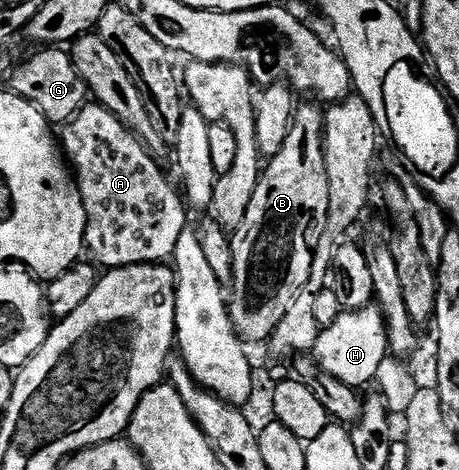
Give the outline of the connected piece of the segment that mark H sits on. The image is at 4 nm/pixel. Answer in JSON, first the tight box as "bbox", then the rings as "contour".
{"bbox":[312,306,388,390],"contour":[[[367,306],[338,315],[332,326],[321,329],[316,338],[312,355],[323,372],[340,378],[348,386],[362,390],[365,384],[373,385],[377,378],[380,362],[388,357],[386,322],[377,306]]]}

